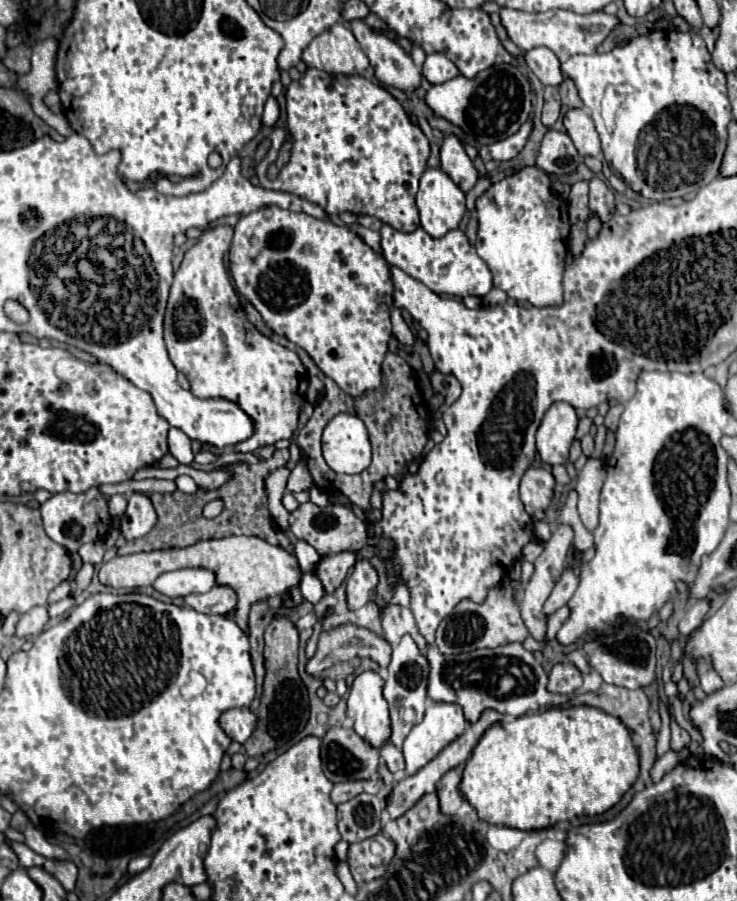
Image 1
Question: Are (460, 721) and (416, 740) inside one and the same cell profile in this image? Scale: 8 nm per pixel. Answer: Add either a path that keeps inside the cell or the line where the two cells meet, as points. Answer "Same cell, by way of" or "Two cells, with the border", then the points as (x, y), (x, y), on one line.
Same cell, by way of (427, 738)

